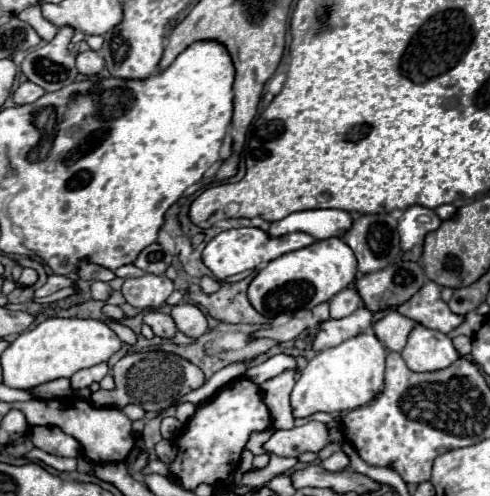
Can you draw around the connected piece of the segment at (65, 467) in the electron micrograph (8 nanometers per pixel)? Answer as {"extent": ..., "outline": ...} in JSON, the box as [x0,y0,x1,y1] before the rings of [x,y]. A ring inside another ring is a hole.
{"extent":[23,449,77,471],"outline":[[[31,449],[31,451],[25,453],[23,457],[29,459],[29,461],[35,461],[35,459],[37,459],[37,461],[41,461],[41,463],[45,463],[45,465],[57,469],[57,471],[75,471],[75,469],[77,469],[77,461],[75,461],[75,459],[53,457],[53,455],[49,455],[49,453],[41,451],[41,449]]]}

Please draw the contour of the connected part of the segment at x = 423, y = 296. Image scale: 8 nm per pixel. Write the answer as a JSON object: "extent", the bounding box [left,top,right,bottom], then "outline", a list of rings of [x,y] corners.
{"extent":[397,283,463,333],"outline":[[[427,283],[421,287],[421,291],[411,297],[407,303],[399,305],[397,309],[401,315],[415,319],[417,323],[441,331],[441,333],[449,333],[451,329],[455,329],[463,317],[457,317],[449,305],[441,299],[441,287],[437,283]]]}

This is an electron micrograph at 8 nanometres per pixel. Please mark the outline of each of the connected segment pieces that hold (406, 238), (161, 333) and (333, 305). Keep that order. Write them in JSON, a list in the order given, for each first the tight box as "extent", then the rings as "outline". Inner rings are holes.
[{"extent":[399,205,441,251],"outline":[[[415,205],[403,211],[399,219],[399,235],[401,235],[401,249],[409,251],[415,245],[423,245],[427,233],[441,225],[439,215],[433,209]]]},{"extent":[143,311,177,339],"outline":[[[147,311],[143,315],[143,321],[153,329],[153,333],[157,337],[163,337],[163,339],[173,339],[175,333],[177,333],[177,327],[175,327],[175,321],[171,315],[167,313],[161,313],[161,311]]]},{"extent":[329,287,361,319],"outline":[[[347,287],[343,291],[339,291],[331,301],[329,301],[329,309],[331,309],[331,319],[341,319],[341,317],[349,317],[351,313],[355,313],[361,305],[361,297],[355,289]]]}]

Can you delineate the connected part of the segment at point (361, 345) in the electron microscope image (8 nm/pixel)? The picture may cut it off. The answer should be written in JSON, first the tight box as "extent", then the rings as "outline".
{"extent":[293,333,387,419],"outline":[[[361,333],[337,347],[317,353],[301,371],[301,377],[293,387],[293,417],[305,419],[317,412],[340,413],[367,405],[377,397],[377,393],[381,393],[381,385],[385,381],[385,357],[387,351],[373,333]]]}

